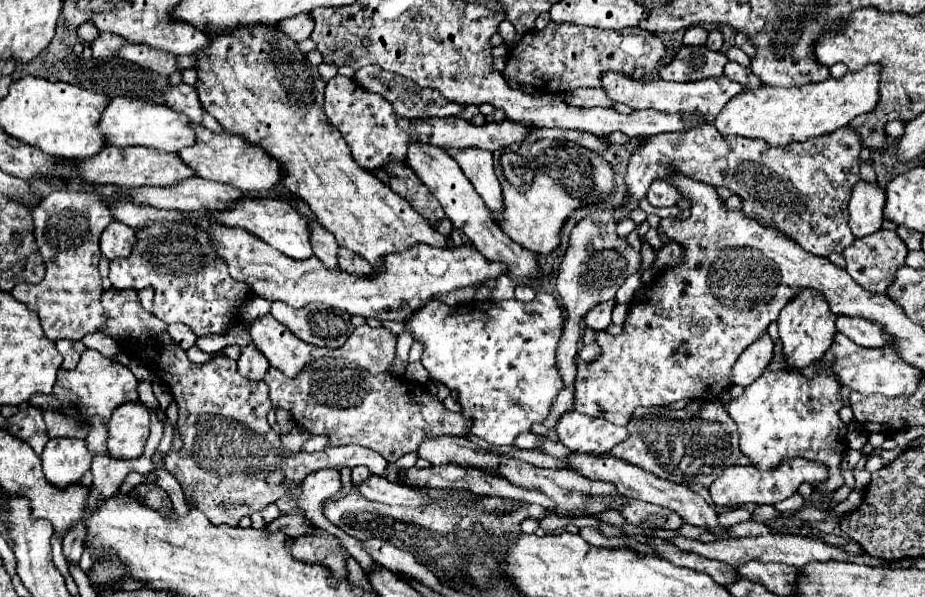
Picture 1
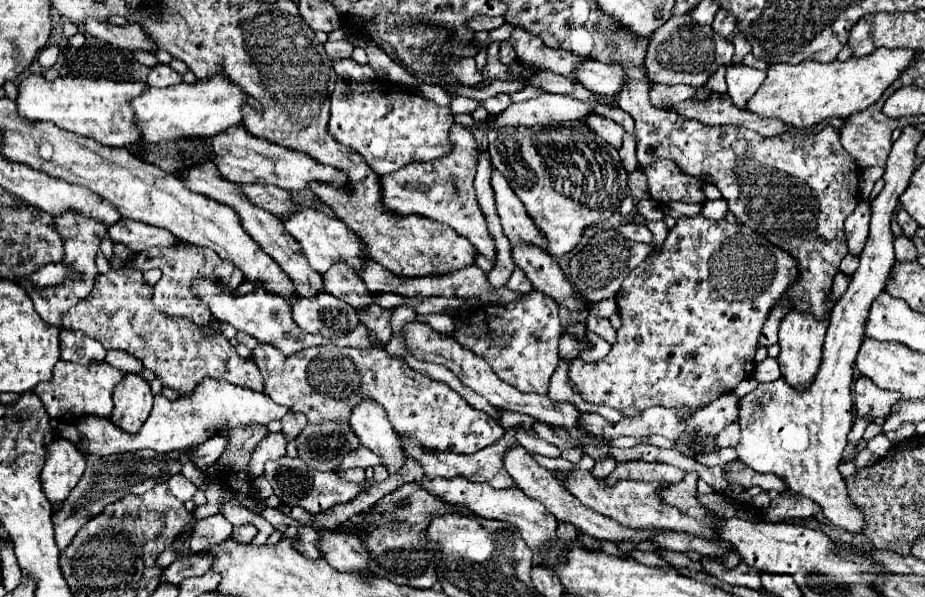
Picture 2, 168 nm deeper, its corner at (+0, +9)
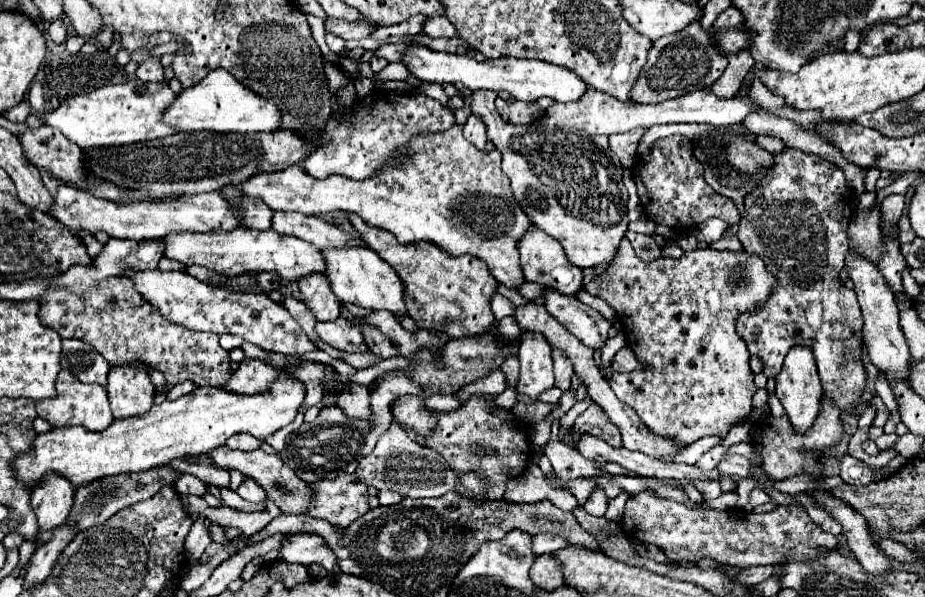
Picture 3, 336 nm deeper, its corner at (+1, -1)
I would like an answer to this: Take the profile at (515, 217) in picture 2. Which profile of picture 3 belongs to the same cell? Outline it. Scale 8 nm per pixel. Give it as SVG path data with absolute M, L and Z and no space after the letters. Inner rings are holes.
M531 224L527 228L527 232L521 236L521 240L517 242L517 250L519 250L519 256L521 256L521 270L525 274L525 280L531 280L531 282L539 282L543 286L551 286L563 294L577 294L577 290L581 288L581 280L583 280L583 270L573 266L561 244L557 240L553 240L549 234L545 234L541 228L537 228L535 224Z

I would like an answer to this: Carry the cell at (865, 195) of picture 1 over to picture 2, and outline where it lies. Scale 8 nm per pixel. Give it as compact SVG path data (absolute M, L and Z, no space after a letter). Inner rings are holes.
M870 200L858 202L856 210L846 218L846 244L852 256L860 256L868 238L868 222L870 222Z

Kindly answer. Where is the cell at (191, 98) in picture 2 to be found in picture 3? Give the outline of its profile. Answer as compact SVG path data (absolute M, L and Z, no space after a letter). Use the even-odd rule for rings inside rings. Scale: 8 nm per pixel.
M217 68L209 72L197 86L183 90L163 114L163 122L177 132L225 132L225 134L249 134L249 132L273 132L281 124L281 114L275 104L257 96L235 80L227 70Z

